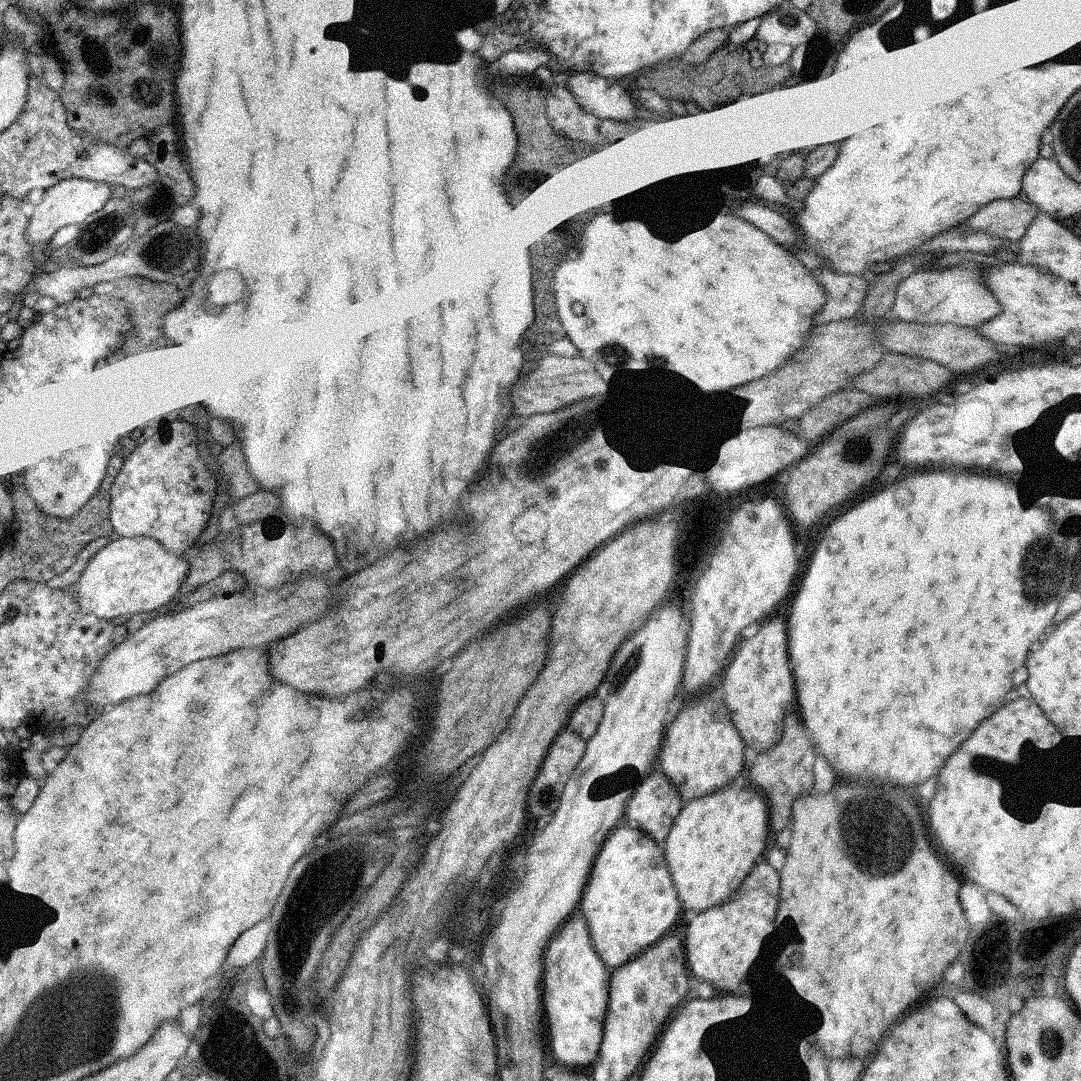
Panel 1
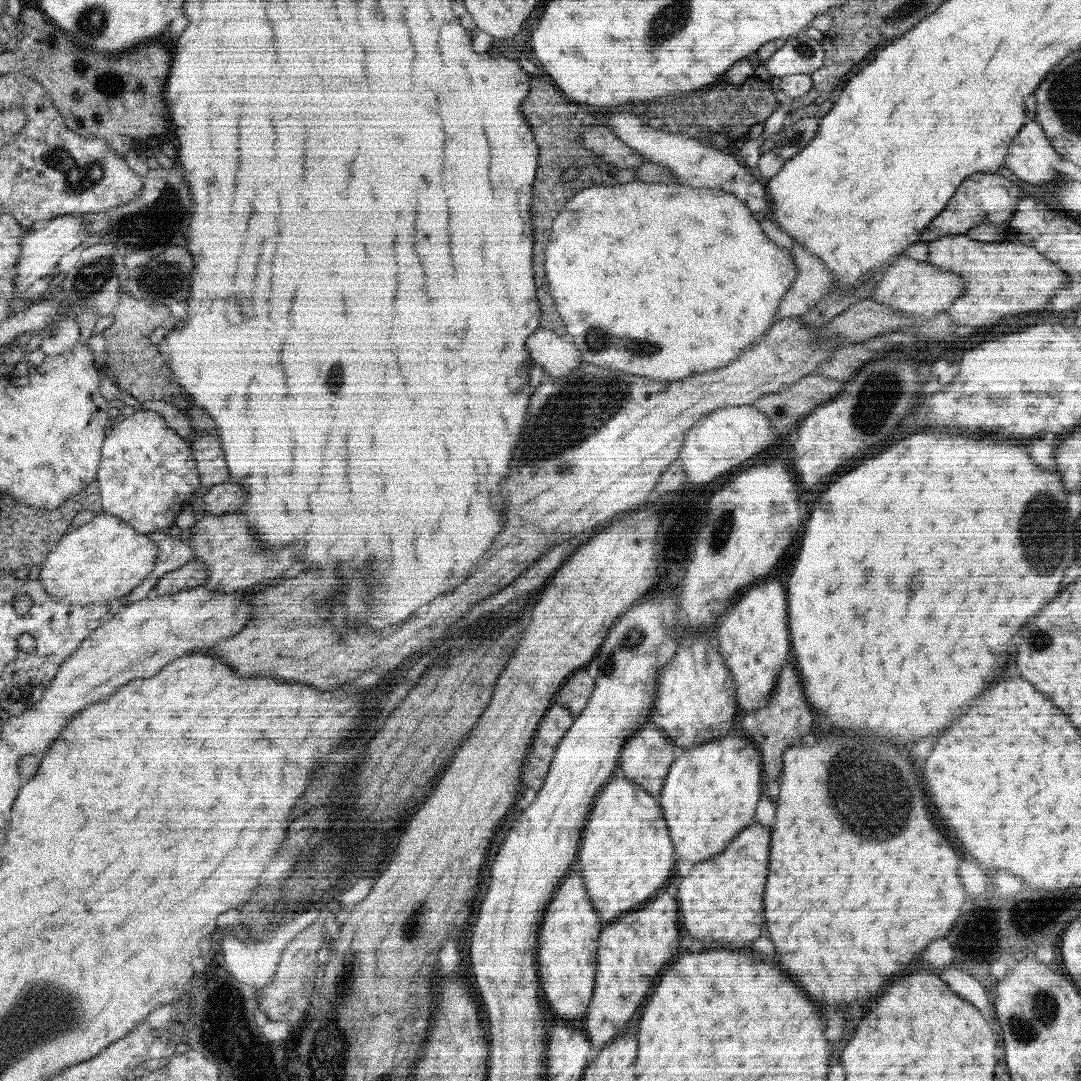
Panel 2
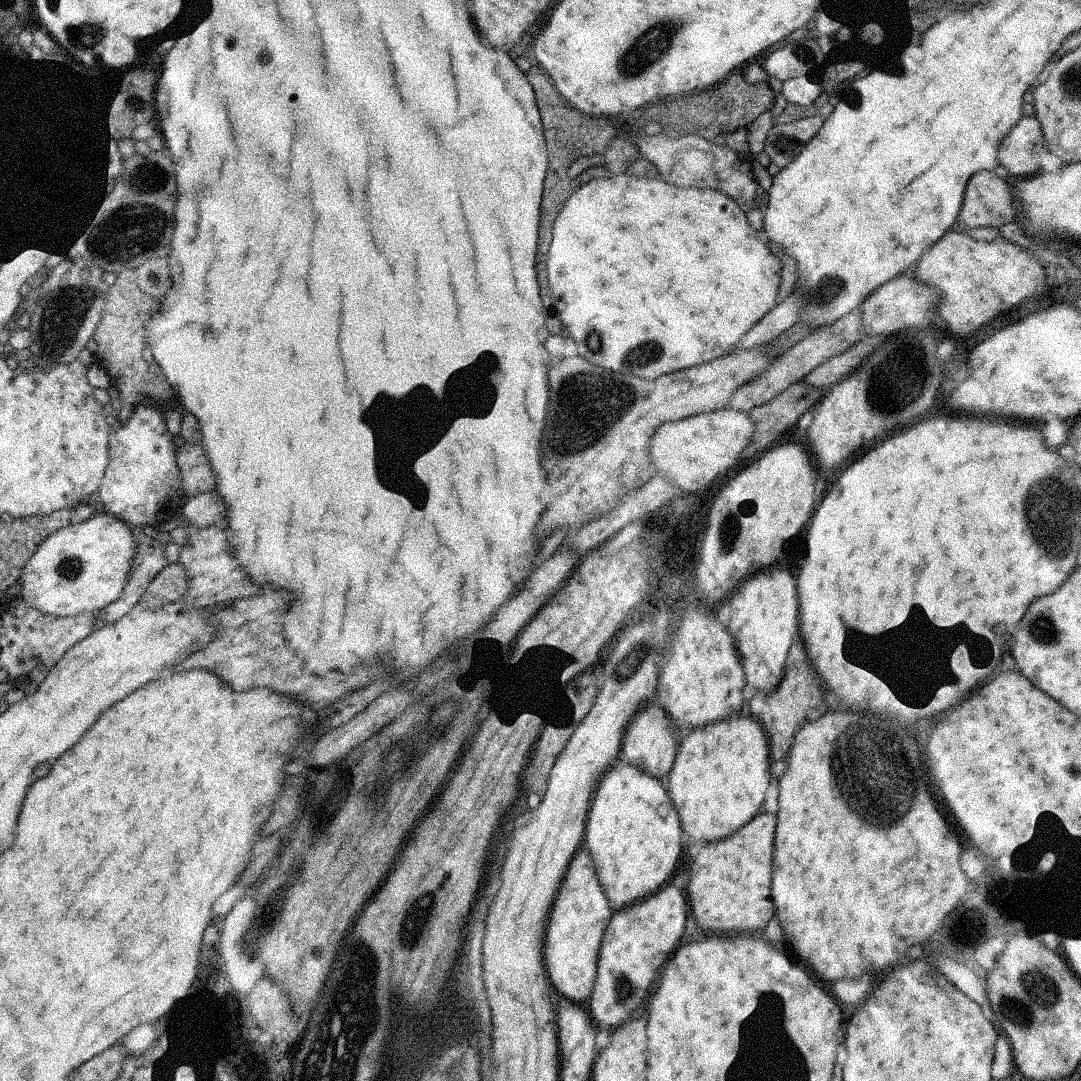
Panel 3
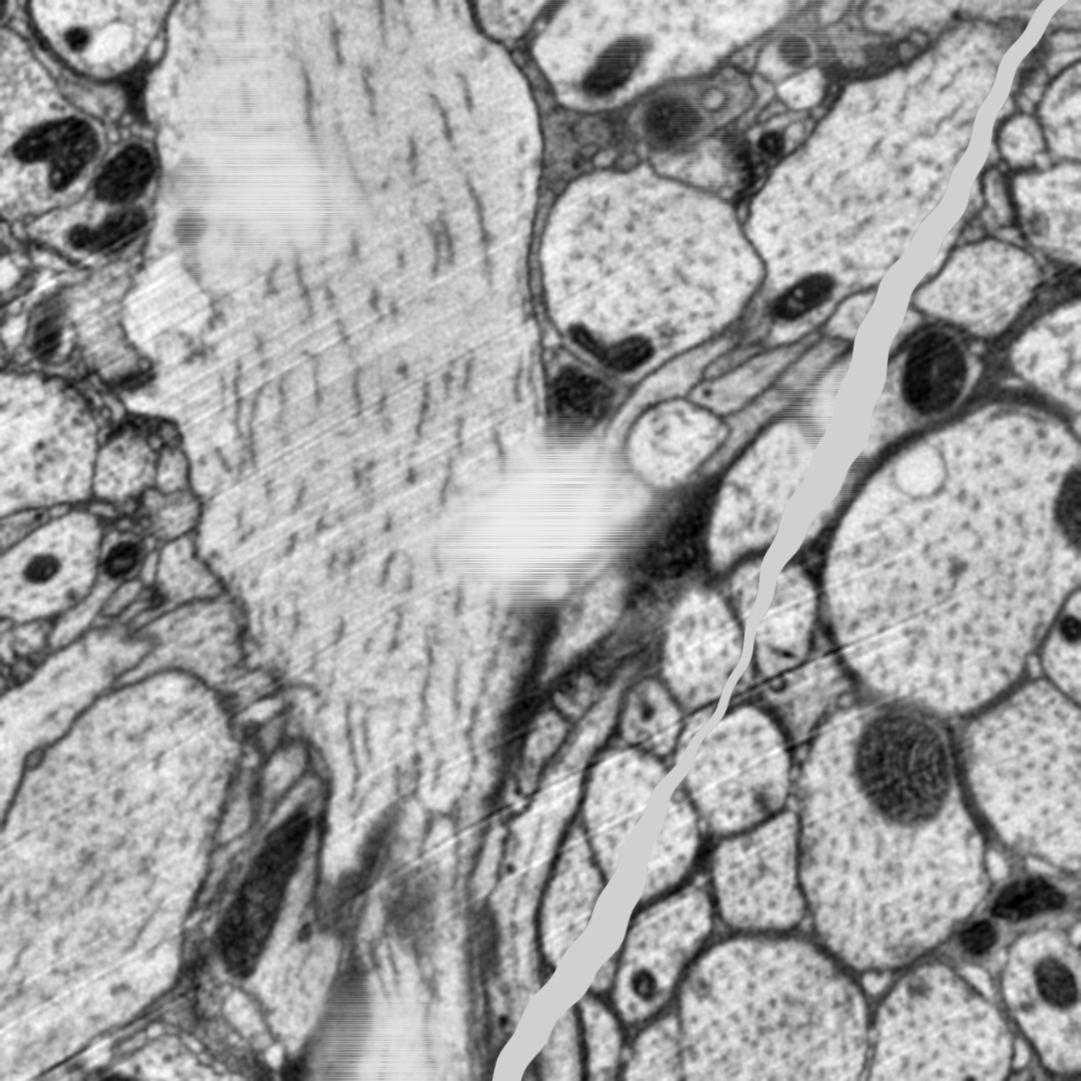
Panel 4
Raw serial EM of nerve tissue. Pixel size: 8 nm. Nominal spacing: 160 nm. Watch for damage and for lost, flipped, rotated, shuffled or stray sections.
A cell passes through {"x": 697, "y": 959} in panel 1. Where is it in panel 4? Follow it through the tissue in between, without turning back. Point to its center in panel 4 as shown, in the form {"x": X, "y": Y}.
{"x": 756, "y": 877}

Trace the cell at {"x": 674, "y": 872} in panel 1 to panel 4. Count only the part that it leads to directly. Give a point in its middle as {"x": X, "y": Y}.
{"x": 735, "y": 771}

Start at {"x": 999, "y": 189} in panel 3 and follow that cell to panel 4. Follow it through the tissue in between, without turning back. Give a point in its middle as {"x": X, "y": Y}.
{"x": 996, "y": 191}

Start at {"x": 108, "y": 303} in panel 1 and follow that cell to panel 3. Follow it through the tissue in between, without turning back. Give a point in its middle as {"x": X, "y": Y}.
{"x": 35, "y": 444}

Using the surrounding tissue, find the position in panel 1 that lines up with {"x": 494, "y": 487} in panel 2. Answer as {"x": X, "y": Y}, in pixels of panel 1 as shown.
{"x": 502, "y": 506}

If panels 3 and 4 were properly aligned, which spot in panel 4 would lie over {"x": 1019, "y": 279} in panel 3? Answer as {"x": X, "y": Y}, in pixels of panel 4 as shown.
{"x": 1033, "y": 286}

